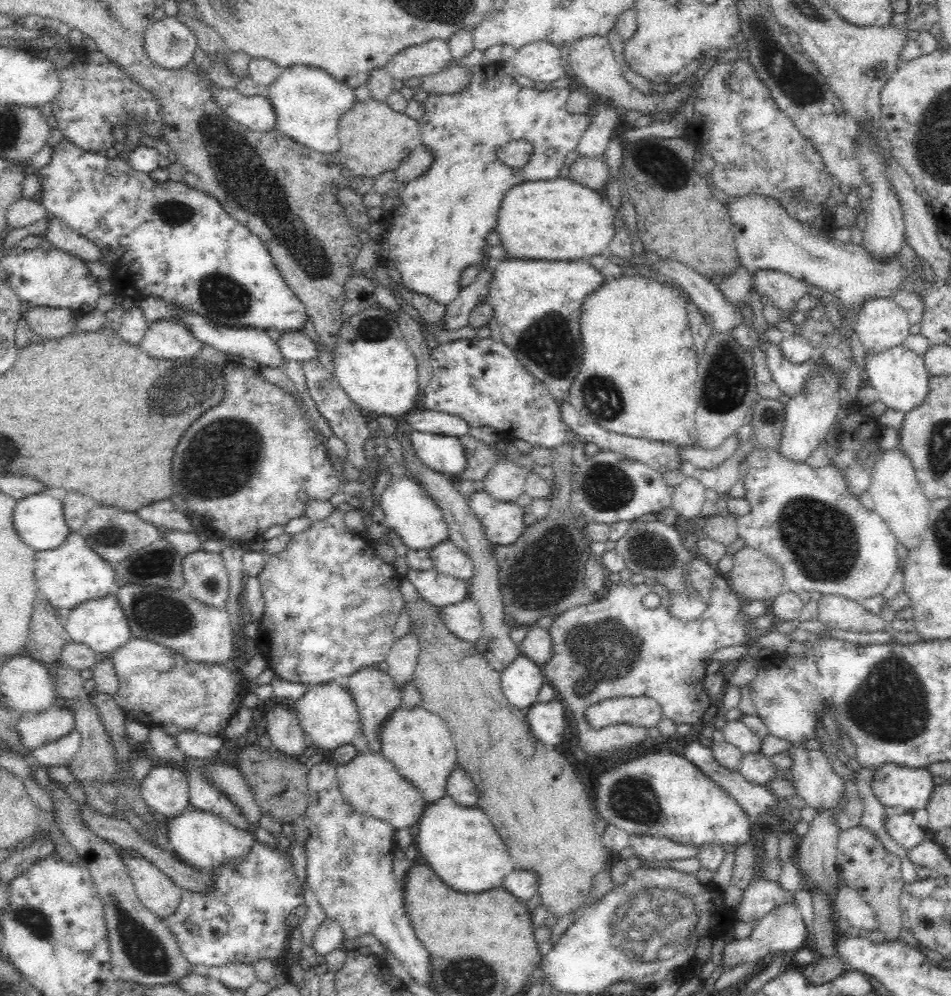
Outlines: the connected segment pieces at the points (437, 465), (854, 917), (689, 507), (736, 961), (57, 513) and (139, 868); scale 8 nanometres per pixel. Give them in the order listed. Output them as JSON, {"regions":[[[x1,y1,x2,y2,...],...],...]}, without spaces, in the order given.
{"regions":[[[409,432,409,439,411,445,415,450,416,457,428,468,440,472,453,475,453,479,457,479,464,468,466,468,466,454,465,448,459,441,459,437,446,436,445,434,432,434,431,432]],[[840,878,833,900,833,909,837,920,850,932,865,934,879,928,874,910,860,897,856,889,841,883]],[[686,477,674,487,671,506,678,512,680,520,701,514,705,502,705,487,696,479]],[[784,903,776,907,772,912,755,921,754,928,748,938,731,941,732,935,730,933,726,933,722,938,726,941,724,971,732,969,735,965,754,963,755,960,762,959,766,955,774,953,774,951,783,951,791,954,796,950,809,946,811,941,800,912,796,909,796,906,790,905,790,903]],[[46,491,18,499,13,510,13,524,19,538,36,551,56,548,72,533,64,519,63,502,52,498]],[[137,854,124,860,126,870,142,904,166,920,181,901,181,888,153,862]]]}

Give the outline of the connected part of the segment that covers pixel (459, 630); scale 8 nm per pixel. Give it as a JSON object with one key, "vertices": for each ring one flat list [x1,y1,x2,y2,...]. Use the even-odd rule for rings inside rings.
{"vertices":[[470,597,460,604,444,607,442,613,443,623,460,640,475,643,482,636,482,615,476,602]]}

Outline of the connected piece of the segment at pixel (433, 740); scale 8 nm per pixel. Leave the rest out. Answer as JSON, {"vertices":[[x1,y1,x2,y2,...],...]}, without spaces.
{"vertices":[[400,705,394,709,379,728,382,753,398,772,422,793,426,807,445,794,447,778,456,766,456,746,450,730,437,714,421,706,408,708]]}

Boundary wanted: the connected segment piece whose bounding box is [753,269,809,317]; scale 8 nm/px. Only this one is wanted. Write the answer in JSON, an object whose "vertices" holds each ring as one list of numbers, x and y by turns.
{"vertices":[[760,269,753,274,753,286,757,294,764,294,770,299,778,312,789,312,789,317,796,311,798,302,808,292,808,283,803,280,796,280,785,272]]}

